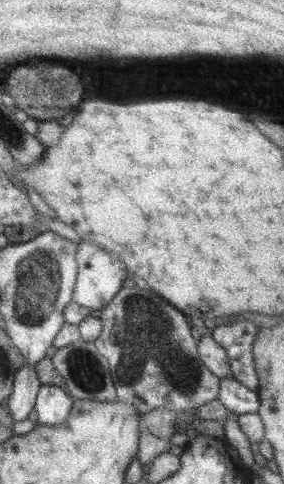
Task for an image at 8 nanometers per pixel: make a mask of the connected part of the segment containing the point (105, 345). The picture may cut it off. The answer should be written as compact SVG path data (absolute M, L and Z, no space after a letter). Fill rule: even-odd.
M133 286L120 288L116 296L100 309L100 334L93 345L98 353L106 358L110 376L119 401L132 404L139 413L166 407L176 412L189 411L218 396L218 377L212 374L198 356L197 340L192 337L188 316L171 305L165 298L154 294L153 290L144 290Z

